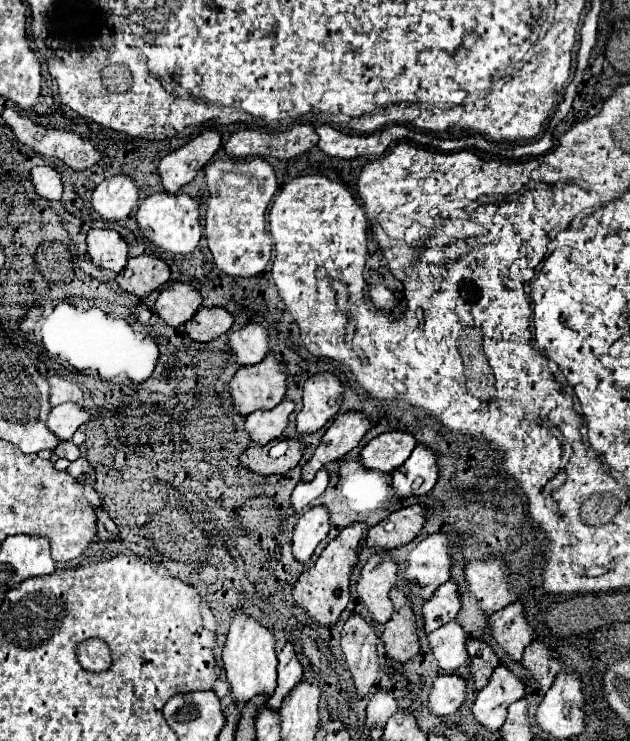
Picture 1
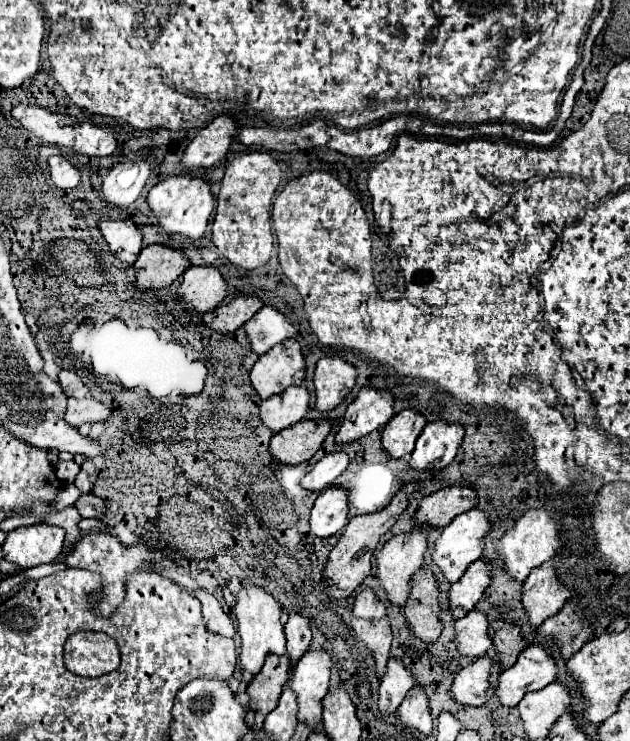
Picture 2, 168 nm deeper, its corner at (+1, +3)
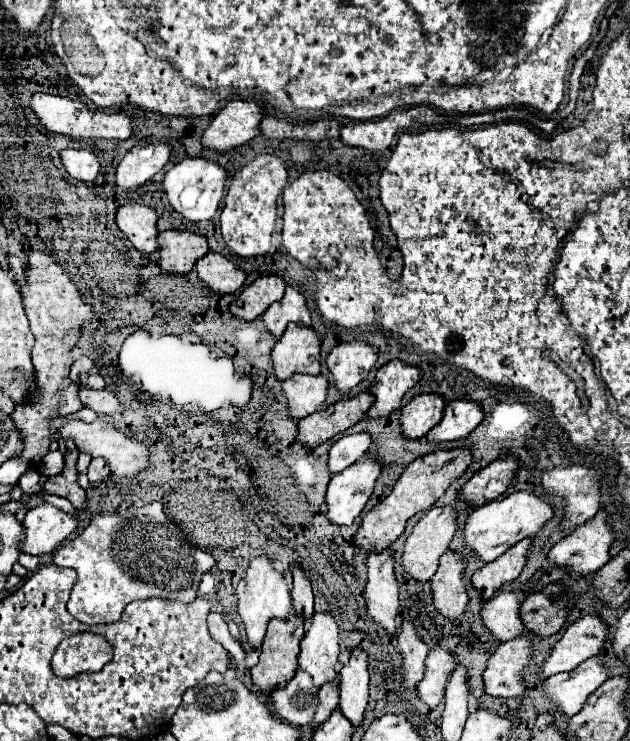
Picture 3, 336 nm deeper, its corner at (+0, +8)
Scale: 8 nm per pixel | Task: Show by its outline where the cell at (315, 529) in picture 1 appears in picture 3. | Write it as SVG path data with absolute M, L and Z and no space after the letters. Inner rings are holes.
M365 456L351 468L345 468L339 476L333 476L325 496L327 520L339 526L351 526L365 508L379 472L379 462Z

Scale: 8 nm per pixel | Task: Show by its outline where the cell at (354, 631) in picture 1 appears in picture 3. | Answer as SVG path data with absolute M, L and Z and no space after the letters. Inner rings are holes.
M391 550L381 554L367 556L367 586L365 586L365 604L367 614L387 632L397 634L395 618L399 614L397 600L397 580L393 574L395 560L391 558Z

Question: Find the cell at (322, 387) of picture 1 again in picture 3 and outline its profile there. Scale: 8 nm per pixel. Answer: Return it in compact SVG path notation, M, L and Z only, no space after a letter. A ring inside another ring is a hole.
M365 342L339 344L327 356L327 368L333 374L339 392L349 392L365 380L375 362L377 352Z

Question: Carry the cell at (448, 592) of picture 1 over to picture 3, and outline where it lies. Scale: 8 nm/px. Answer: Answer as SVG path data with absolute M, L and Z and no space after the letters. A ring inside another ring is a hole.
M525 538L525 540L517 542L515 546L511 546L497 560L493 560L493 562L485 564L483 568L479 568L471 576L473 588L479 590L485 600L493 598L497 588L501 588L505 582L515 580L521 574L521 570L525 566L525 556L527 556L529 544L531 544L531 538Z

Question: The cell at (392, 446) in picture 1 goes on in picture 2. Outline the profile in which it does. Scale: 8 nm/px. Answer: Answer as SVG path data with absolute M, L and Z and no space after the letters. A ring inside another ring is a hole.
M404 409L394 415L382 433L382 447L390 457L404 457L414 451L414 443L426 425L426 417L414 409Z

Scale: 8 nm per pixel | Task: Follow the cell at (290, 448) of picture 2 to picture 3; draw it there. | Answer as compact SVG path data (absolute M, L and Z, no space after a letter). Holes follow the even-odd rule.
M363 392L351 400L339 400L321 412L313 412L311 416L305 416L297 422L297 440L307 448L315 448L363 420L371 404L373 396Z

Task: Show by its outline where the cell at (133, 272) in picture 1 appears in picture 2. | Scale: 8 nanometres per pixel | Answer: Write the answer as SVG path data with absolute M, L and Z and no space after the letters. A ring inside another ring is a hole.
M148 245L140 251L136 269L138 289L160 289L172 285L184 269L190 267L190 259L172 247L166 245Z

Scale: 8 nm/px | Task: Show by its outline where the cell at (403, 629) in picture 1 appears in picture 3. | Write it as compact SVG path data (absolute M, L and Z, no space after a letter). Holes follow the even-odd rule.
M447 550L439 558L437 572L429 580L435 610L443 614L447 620L459 618L469 600L463 582L463 570L465 570L465 562L457 554Z

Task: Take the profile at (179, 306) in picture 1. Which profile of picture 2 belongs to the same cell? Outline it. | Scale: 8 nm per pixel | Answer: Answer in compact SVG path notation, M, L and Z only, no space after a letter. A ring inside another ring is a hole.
M188 267L178 293L198 313L208 313L228 295L228 285L216 267Z

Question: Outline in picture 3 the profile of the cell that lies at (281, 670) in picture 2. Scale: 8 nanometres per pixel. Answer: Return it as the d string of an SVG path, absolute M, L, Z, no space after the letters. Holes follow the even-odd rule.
M295 612L287 618L287 620L271 620L267 634L265 634L265 642L261 648L261 656L259 662L251 668L251 678L253 684L259 688L261 694L269 696L273 690L283 688L297 670L297 656L299 656L299 642L303 640L305 630L303 630L303 616L295 616Z

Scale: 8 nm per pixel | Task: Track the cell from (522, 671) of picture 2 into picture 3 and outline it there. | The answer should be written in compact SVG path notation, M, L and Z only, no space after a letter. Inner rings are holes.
M585 616L573 622L563 638L551 648L549 656L539 664L539 680L545 680L559 672L571 672L583 660L597 656L605 642L607 626L597 616Z

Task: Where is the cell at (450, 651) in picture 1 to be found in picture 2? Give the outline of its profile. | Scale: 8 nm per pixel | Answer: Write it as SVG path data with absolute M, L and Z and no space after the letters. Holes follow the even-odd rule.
M478 609L458 619L456 621L456 639L454 639L458 653L466 657L478 657L490 651L494 643L488 633L488 627L490 627L490 619Z

